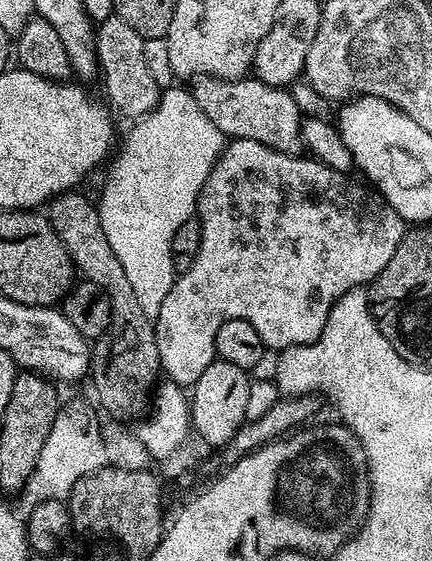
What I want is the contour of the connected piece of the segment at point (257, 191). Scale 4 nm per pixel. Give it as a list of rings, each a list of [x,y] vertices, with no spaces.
[[[246,138],[232,139],[221,151],[217,162],[211,168],[203,188],[199,192],[197,201],[196,219],[201,223],[201,243],[199,244],[199,256],[191,264],[191,268],[180,271],[176,275],[173,287],[165,294],[165,299],[161,302],[157,314],[155,310],[155,329],[157,332],[157,351],[161,361],[161,370],[164,377],[182,388],[191,388],[194,383],[203,376],[204,369],[215,362],[215,332],[227,320],[245,318],[255,332],[265,341],[266,347],[270,351],[280,352],[292,346],[306,346],[315,341],[323,332],[327,324],[327,316],[331,312],[333,305],[340,300],[349,290],[368,287],[373,279],[387,268],[387,260],[395,256],[395,248],[399,248],[402,238],[407,233],[407,223],[405,219],[391,208],[391,204],[385,201],[376,189],[368,185],[360,186],[357,182],[349,182],[350,175],[343,171],[337,171],[318,161],[316,157],[294,156],[284,154],[282,150],[272,150],[267,144],[259,140],[247,140]]]

